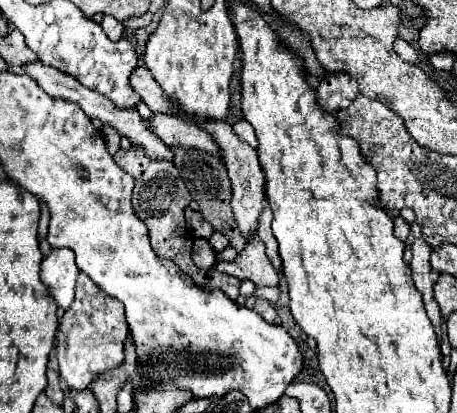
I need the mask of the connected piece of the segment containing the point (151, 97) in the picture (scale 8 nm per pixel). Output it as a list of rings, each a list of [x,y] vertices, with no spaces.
[[[137,66],[129,78],[133,90],[141,96],[141,100],[153,110],[153,112],[169,112],[173,114],[173,110],[169,110],[169,98],[167,94],[163,94],[161,86],[149,76],[149,70],[145,66]]]

